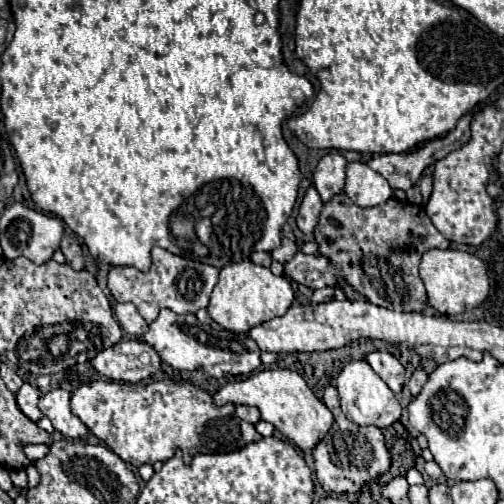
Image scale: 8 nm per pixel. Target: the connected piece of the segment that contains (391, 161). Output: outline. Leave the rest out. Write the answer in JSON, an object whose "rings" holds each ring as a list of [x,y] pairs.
{"rings":[[[468,113],[468,115],[464,115],[464,117],[458,121],[456,129],[450,131],[448,135],[444,135],[444,137],[440,137],[440,139],[434,139],[434,141],[428,141],[426,145],[422,145],[420,149],[410,151],[410,153],[374,157],[374,159],[368,161],[368,165],[370,165],[374,171],[378,171],[384,179],[388,179],[388,183],[390,183],[390,187],[392,187],[394,191],[396,191],[396,189],[408,191],[410,187],[414,187],[414,185],[418,183],[418,179],[422,177],[422,171],[424,171],[428,165],[436,163],[438,159],[444,159],[450,151],[456,151],[458,147],[462,147],[462,145],[466,145],[466,143],[470,141],[470,121],[472,121],[472,119],[474,119],[474,113]]]}

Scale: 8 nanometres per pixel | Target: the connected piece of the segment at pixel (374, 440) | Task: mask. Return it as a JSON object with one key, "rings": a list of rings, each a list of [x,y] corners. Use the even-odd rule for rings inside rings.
{"rings":[[[326,387],[322,403],[332,411],[334,425],[326,433],[326,437],[314,447],[314,461],[316,461],[316,477],[324,491],[330,493],[358,493],[362,487],[376,483],[380,475],[390,469],[390,453],[384,443],[384,435],[378,427],[360,427],[346,419],[340,409],[340,397],[336,387]]]}

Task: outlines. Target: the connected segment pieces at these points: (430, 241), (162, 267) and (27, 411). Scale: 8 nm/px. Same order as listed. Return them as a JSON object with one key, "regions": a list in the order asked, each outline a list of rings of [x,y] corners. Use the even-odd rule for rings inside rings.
{"regions":[[[[346,193],[324,203],[314,229],[318,251],[334,263],[338,277],[362,293],[370,303],[392,311],[422,311],[426,289],[418,277],[418,263],[426,249],[448,249],[448,239],[432,225],[424,207],[388,199],[372,209],[354,205]]],[[[162,247],[152,249],[152,265],[146,273],[134,267],[110,267],[108,289],[116,301],[130,301],[138,307],[140,315],[152,323],[158,317],[158,311],[168,307],[174,313],[196,313],[202,307],[208,307],[210,293],[218,283],[218,269],[204,265],[192,259],[178,257]]],[[[24,383],[24,385],[16,391],[16,403],[18,403],[20,411],[22,411],[28,419],[32,419],[32,421],[38,421],[38,419],[42,417],[40,409],[38,409],[38,397],[40,397],[38,389],[34,389],[34,387],[28,385],[28,383]]]]}

